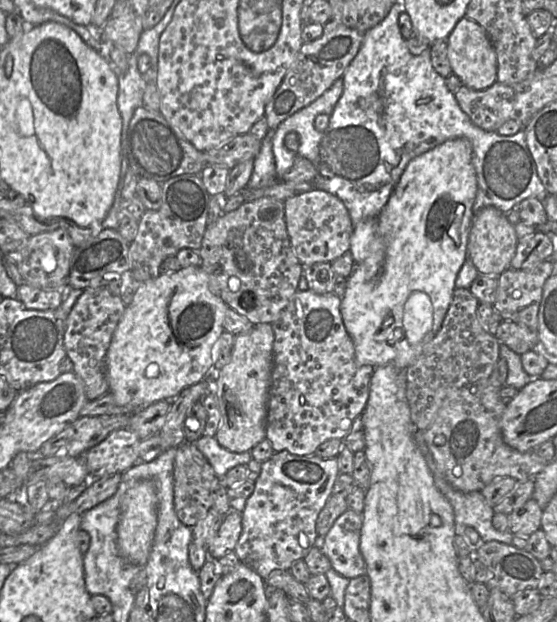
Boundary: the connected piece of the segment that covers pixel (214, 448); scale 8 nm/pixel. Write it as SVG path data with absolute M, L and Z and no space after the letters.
M203 435L194 444L208 460L219 480L222 480L233 467L247 465L252 459L250 452L234 453L224 449L215 436Z

